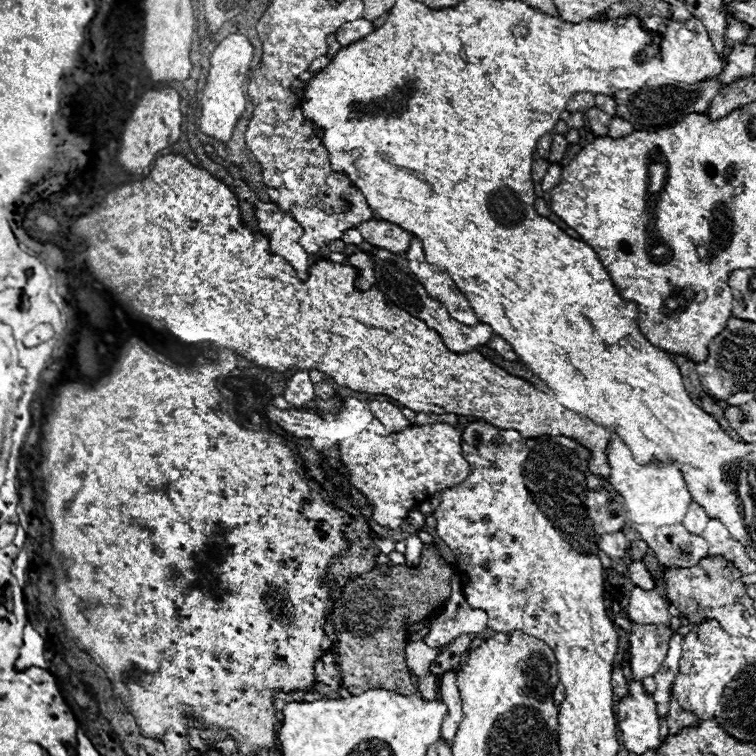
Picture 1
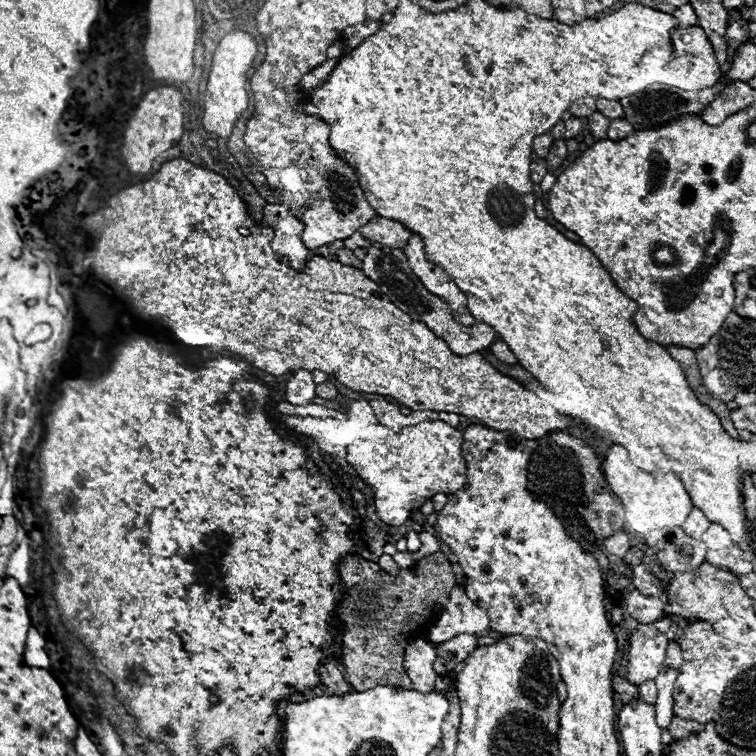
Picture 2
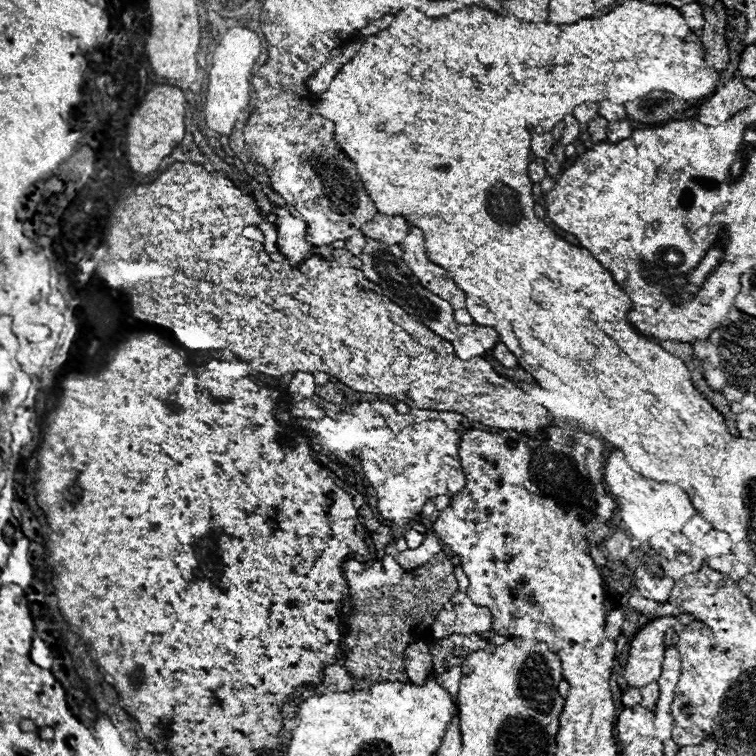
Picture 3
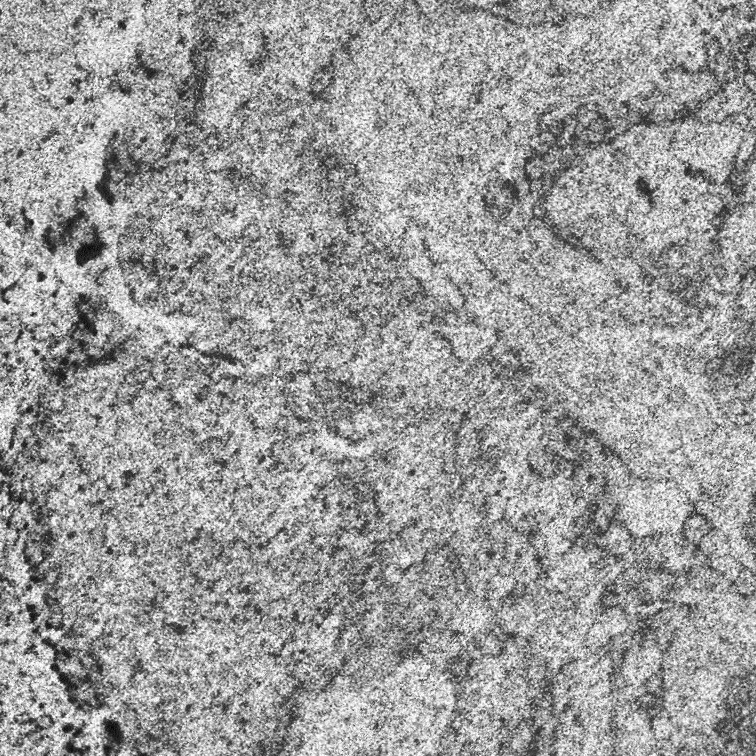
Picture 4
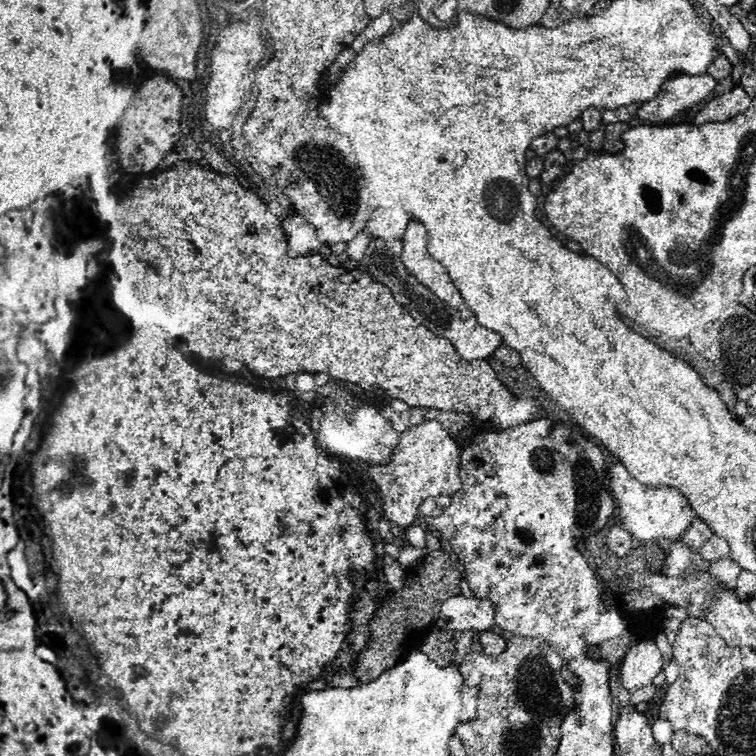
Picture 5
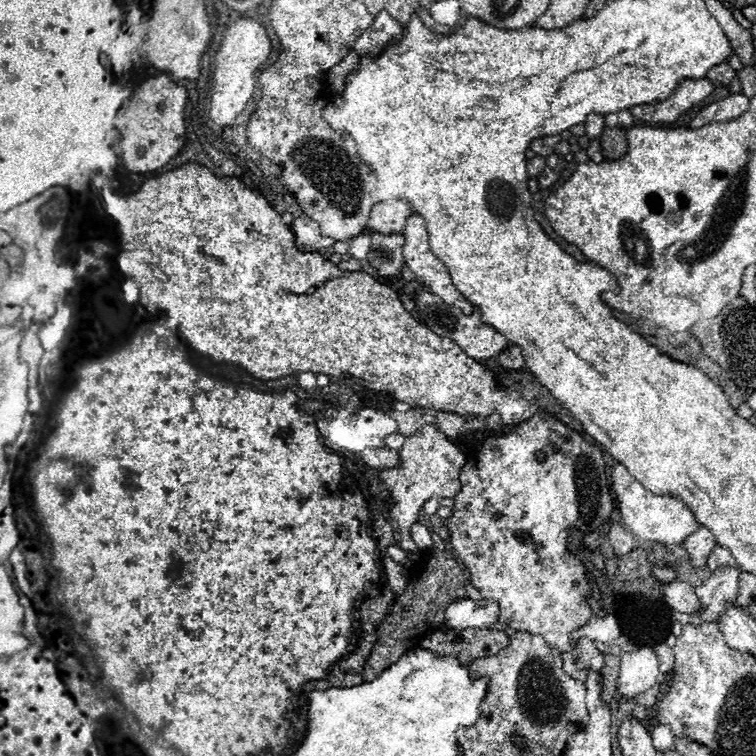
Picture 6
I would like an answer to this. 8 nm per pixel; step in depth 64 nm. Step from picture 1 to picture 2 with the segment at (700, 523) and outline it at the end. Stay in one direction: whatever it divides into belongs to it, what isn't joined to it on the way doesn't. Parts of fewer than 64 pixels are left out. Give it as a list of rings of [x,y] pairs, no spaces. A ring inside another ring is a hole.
[[[696,506],[692,508],[692,512],[690,512],[690,516],[686,518],[686,522],[682,524],[682,528],[684,528],[684,532],[688,534],[688,536],[694,536],[696,540],[700,540],[702,538],[702,534],[704,534],[704,530],[710,526],[710,520],[704,516],[704,512],[702,510],[698,510]]]

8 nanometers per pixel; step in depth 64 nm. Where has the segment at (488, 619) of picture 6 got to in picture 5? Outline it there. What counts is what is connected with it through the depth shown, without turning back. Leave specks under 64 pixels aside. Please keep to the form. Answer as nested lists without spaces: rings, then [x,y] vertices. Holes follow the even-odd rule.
[[[456,596],[442,604],[434,623],[437,630],[486,631],[494,626],[494,608],[490,600],[474,600]]]

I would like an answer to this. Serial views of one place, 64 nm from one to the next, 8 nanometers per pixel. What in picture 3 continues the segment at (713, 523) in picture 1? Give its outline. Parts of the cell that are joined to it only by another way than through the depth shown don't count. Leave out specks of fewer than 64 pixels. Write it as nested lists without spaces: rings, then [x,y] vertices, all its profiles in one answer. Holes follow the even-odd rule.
[[[710,530],[704,538],[704,552],[706,554],[722,554],[722,552],[728,552],[730,548],[732,548],[732,542],[726,532]]]

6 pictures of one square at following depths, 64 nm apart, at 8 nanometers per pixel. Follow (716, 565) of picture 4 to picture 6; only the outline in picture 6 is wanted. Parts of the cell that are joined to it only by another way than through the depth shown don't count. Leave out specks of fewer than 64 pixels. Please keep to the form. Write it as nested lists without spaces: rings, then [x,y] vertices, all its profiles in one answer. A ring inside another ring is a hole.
[[[716,568],[712,572],[712,576],[700,586],[700,594],[704,600],[704,612],[702,614],[692,614],[690,618],[714,618],[720,616],[728,604],[736,602],[736,590],[738,590],[738,576],[740,576],[740,568]]]

